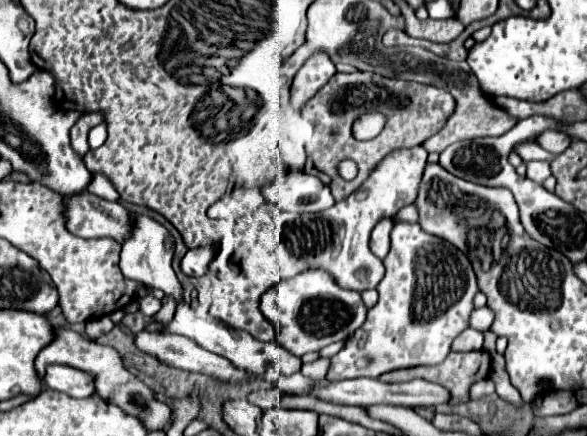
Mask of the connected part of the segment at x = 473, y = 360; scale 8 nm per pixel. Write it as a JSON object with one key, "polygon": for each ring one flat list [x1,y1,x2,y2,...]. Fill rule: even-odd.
{"polygon":[[450,352,446,360,438,366,412,366,402,370,392,370,380,376,382,382,408,382,414,378,426,378,452,392,454,404,468,402,468,388,476,380,490,374,488,352]]}

